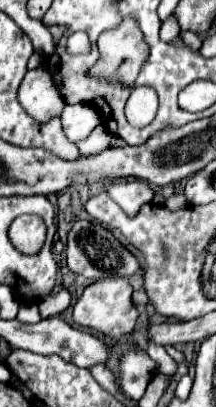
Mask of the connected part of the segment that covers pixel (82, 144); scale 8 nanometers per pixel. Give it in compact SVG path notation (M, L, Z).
M100 124L91 132L86 140L76 142L76 146L78 146L78 150L82 154L90 156L90 154L98 154L104 148L108 148L110 146L110 138L112 138L112 134L110 134L104 124Z

